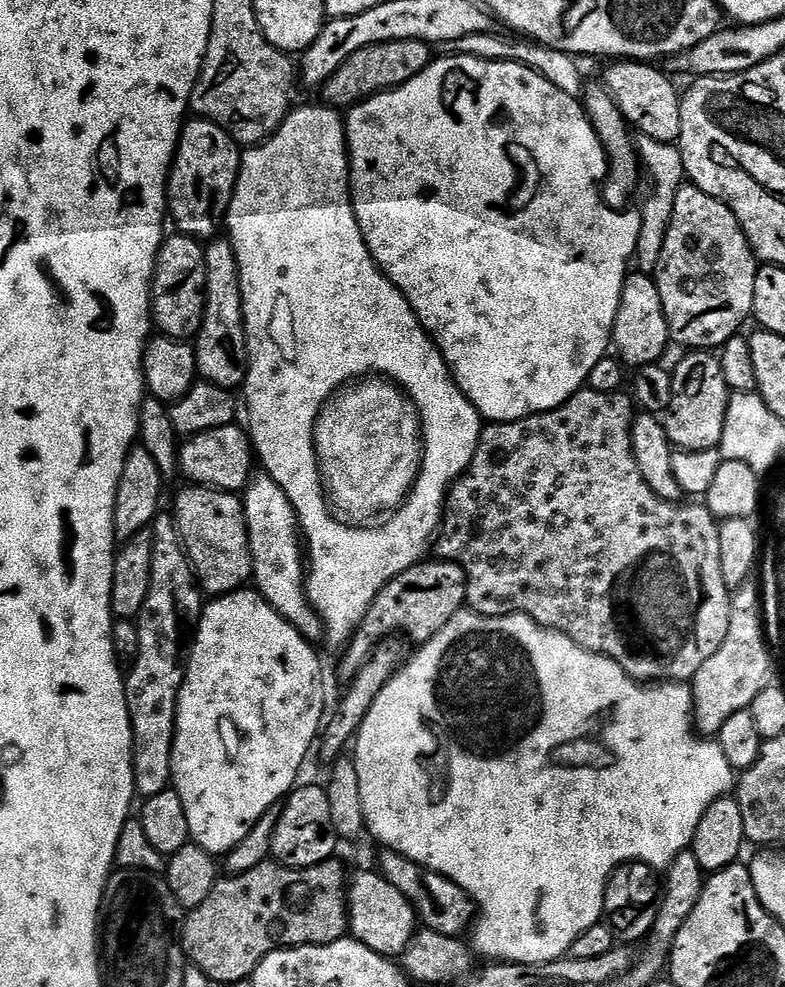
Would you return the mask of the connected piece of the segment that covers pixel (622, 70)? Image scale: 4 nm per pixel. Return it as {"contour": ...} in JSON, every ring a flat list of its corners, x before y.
{"contour":[[624,60,609,64,612,65,605,70,602,84,611,93,629,125,641,137,663,144,676,144,682,134,682,92,676,89,675,82,671,80,673,77,667,71,659,72,656,69,659,67,652,62]]}

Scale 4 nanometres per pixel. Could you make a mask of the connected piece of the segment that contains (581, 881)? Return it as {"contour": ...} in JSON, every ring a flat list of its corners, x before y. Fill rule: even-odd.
{"contour":[[462,610,458,614,454,614,451,622,419,651,420,653,417,656,415,653,403,669,397,672,394,679,380,691,378,698,374,698,374,702,362,722,360,731,354,737,354,749,356,748,354,763,358,770,358,786,362,786,364,822,370,836,372,832,373,838,378,843,384,844,380,846,396,852,399,856,410,858,416,864,420,864,432,872,450,878,450,882,458,885,472,899,473,905,478,909,479,916,475,921,474,931,471,933,471,936,473,936,472,940,470,939,470,947,477,957,485,956,485,961,506,964,542,964,550,963,552,960,563,960,571,953,574,942,579,936,586,934,586,930,590,930,596,924,601,923,604,915,606,886,608,885,608,879,614,874,614,870,624,864,635,863,649,864,651,868,657,870,669,868,673,862,679,860,685,852,691,849,692,840,695,838,699,823,702,822,703,816,710,810,712,804,718,799,727,797,737,783,737,773,730,766,730,762,726,762,726,754,722,754,722,746,719,742,712,738,705,738,698,731,692,711,692,693,687,687,673,682,667,686,645,686,628,676,626,670,622,670,622,666,618,666,618,662,578,646,566,634,557,632,555,628,544,628,538,622,531,620,529,616,523,614,518,616,483,616,471,610]]}

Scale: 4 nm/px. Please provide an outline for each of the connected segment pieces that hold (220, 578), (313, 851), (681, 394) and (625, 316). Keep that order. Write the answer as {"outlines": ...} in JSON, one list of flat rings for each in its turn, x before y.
{"outlines":[[[188,486,185,492,180,492,176,496,176,524,184,531,183,547,205,593,212,592,213,597,226,596,230,592,240,591,253,579,252,547,248,541,244,501,239,495,222,492,219,488]],[[301,785,289,793,277,824,273,825,272,831,272,856,287,868,309,868,320,865,326,860,335,857,335,850,340,846,340,839,334,828,334,818,331,815,330,800,325,787]],[[694,350,673,371,672,401,666,411,664,429,673,447,683,451,697,452,702,449,717,449,725,430,730,389,722,374,717,355,706,350]],[[636,270,624,281,618,314,612,327,612,344,615,355,629,369,659,365,664,360,664,351,670,345,668,319,662,306,662,294,658,294,658,286,651,275]]]}

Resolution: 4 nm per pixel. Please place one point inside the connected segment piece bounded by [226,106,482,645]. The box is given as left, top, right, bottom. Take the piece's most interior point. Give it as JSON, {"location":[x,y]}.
{"location":[318,311]}

